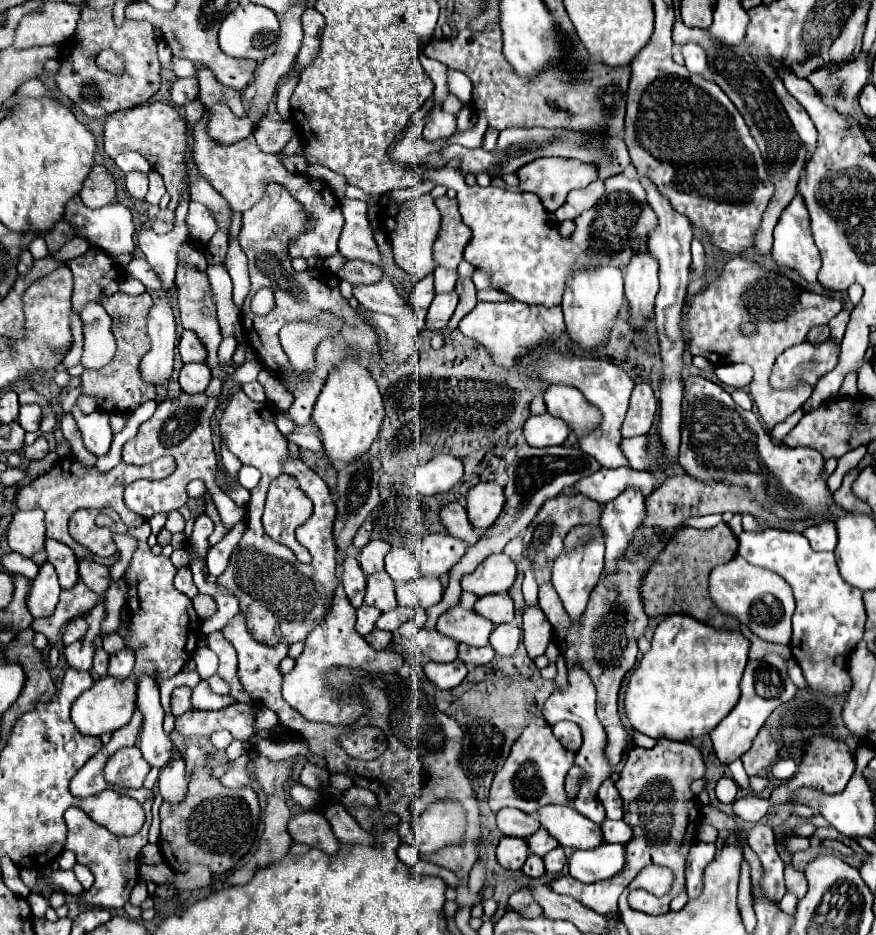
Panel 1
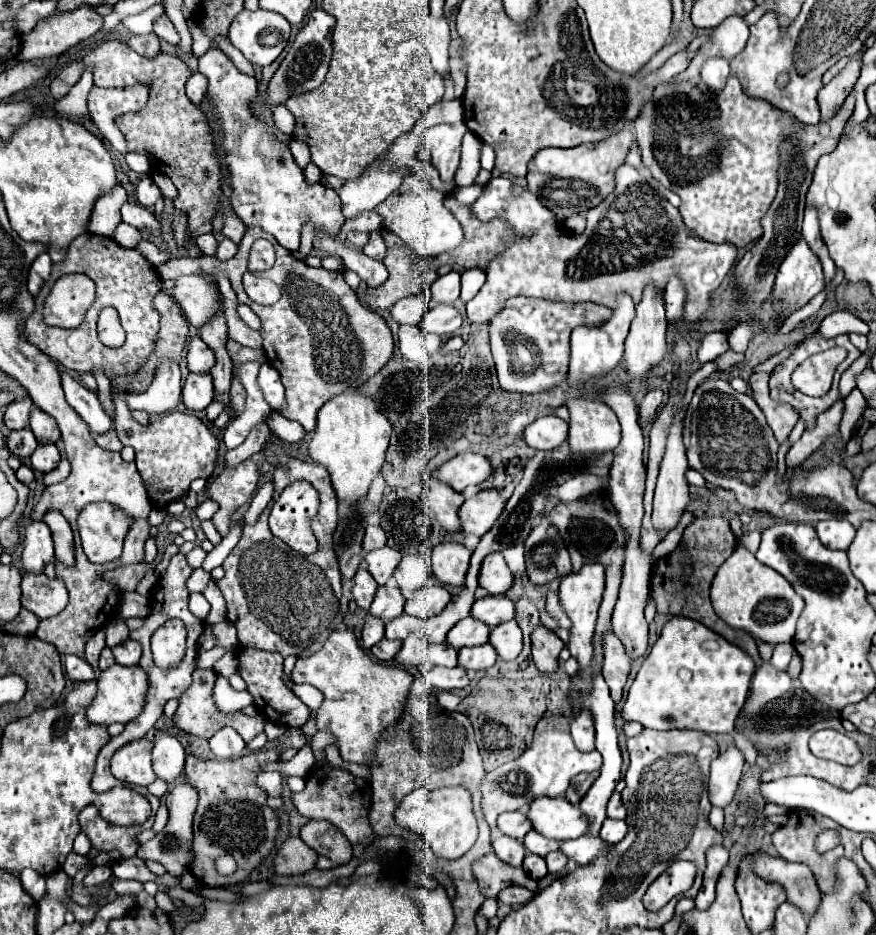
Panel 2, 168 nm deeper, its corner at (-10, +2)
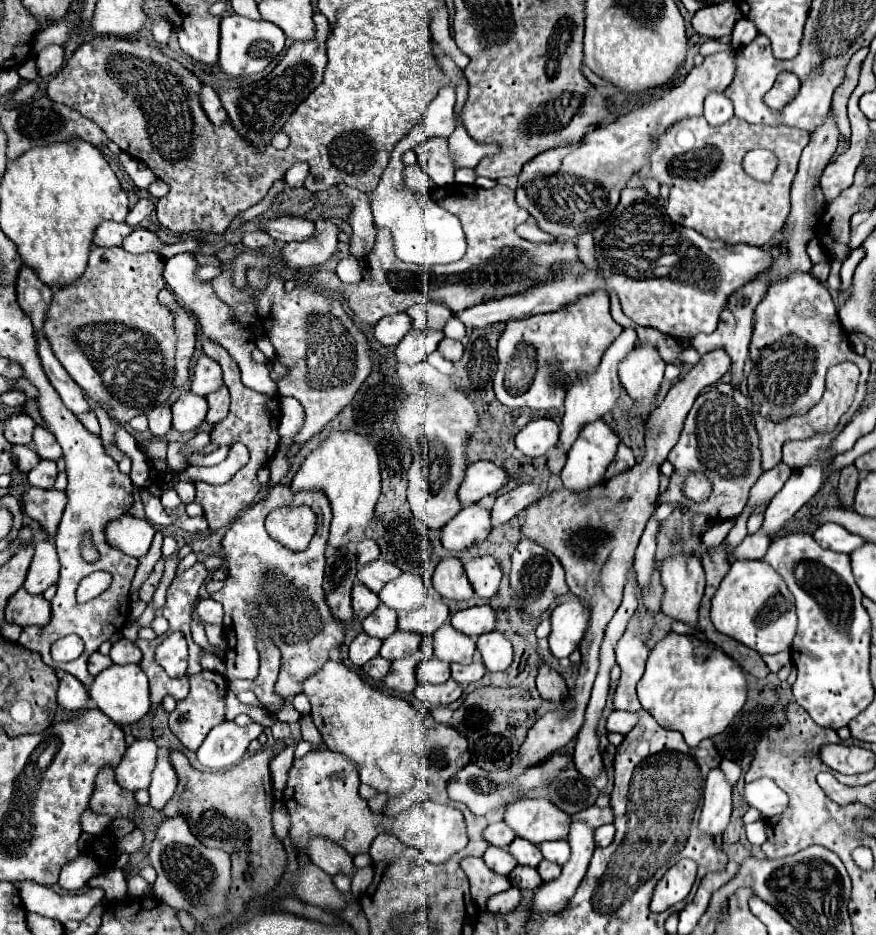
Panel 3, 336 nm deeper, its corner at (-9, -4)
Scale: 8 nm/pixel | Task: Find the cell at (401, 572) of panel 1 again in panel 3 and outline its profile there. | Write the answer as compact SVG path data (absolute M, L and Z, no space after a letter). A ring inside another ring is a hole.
M401 573L397 579L389 581L379 593L381 603L395 611L413 611L421 607L425 597L427 589L423 585L423 577L417 573Z

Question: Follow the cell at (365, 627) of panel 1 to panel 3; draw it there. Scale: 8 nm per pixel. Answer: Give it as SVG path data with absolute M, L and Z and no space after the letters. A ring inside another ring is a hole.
M359 633L349 645L349 659L353 665L365 665L369 659L377 657L381 649L381 639L371 637L367 633Z

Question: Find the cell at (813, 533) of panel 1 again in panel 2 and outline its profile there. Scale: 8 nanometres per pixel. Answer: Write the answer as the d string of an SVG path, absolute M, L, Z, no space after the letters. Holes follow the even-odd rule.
M842 519L820 521L816 525L816 531L818 531L820 541L830 549L848 549L856 535L856 529L848 521L842 521Z

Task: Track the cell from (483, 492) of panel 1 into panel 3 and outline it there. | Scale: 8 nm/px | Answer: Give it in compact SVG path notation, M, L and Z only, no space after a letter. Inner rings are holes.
M479 503L461 509L443 529L441 543L449 551L463 551L481 543L491 533L491 511Z

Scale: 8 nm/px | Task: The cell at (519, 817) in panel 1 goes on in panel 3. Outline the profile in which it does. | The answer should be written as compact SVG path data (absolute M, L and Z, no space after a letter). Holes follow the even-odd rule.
M499 821L499 823L489 825L489 827L483 831L483 835L485 835L485 839L487 839L491 845L495 845L495 847L507 847L507 845L517 837L517 835L507 827L505 821Z

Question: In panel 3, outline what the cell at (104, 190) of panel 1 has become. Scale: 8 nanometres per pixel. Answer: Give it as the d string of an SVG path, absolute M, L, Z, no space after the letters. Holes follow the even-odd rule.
M101 221L95 229L93 243L99 247L115 247L121 245L121 241L131 233L133 229L127 223L115 223L115 221Z

